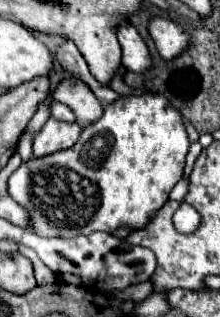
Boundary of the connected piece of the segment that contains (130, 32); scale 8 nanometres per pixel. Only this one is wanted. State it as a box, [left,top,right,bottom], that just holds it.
[117,20,151,74]

